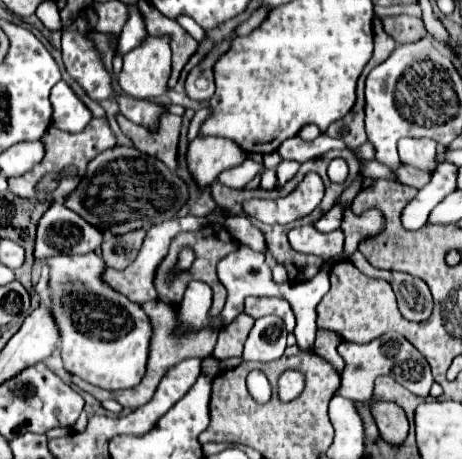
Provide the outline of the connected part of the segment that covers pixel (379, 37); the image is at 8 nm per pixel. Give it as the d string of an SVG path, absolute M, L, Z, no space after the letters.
M375 16L373 18L373 32L375 32L375 50L373 50L373 56L371 56L371 60L367 62L367 66L365 66L365 72L363 72L363 76L373 68L373 66L377 66L381 60L385 60L391 52L393 52L393 46L395 46L395 40L383 30L383 24L381 24L381 18L379 16Z

